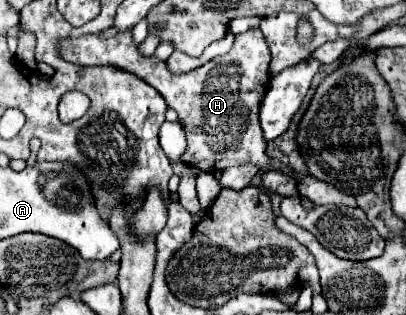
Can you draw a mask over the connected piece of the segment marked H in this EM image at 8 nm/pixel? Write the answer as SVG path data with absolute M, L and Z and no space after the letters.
M250 29L246 33L236 35L236 43L230 53L208 61L206 65L186 73L174 75L168 71L164 61L156 57L142 57L138 55L136 43L132 41L132 33L118 33L110 39L100 39L98 35L82 35L78 39L62 41L60 53L66 61L76 63L80 67L94 67L94 65L112 65L124 69L148 85L152 85L178 113L180 125L186 133L188 147L182 155L182 161L190 167L198 167L200 171L222 171L234 165L256 165L256 167L274 167L278 173L288 173L288 177L298 181L298 191L312 199L316 205L348 205L358 207L356 199L326 181L316 181L312 175L298 175L290 165L284 165L278 159L272 159L266 153L266 139L262 137L258 125L258 103L268 89L268 63L270 63L270 49L264 41L260 29Z

